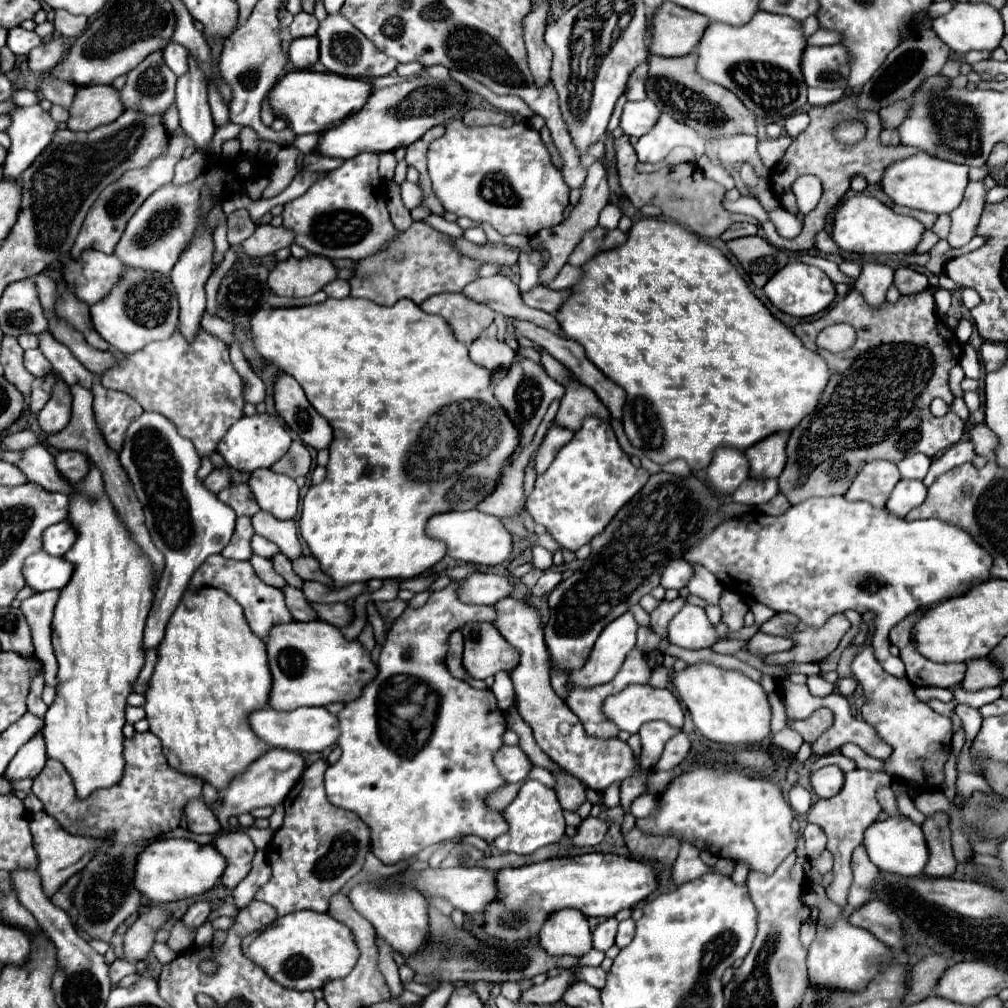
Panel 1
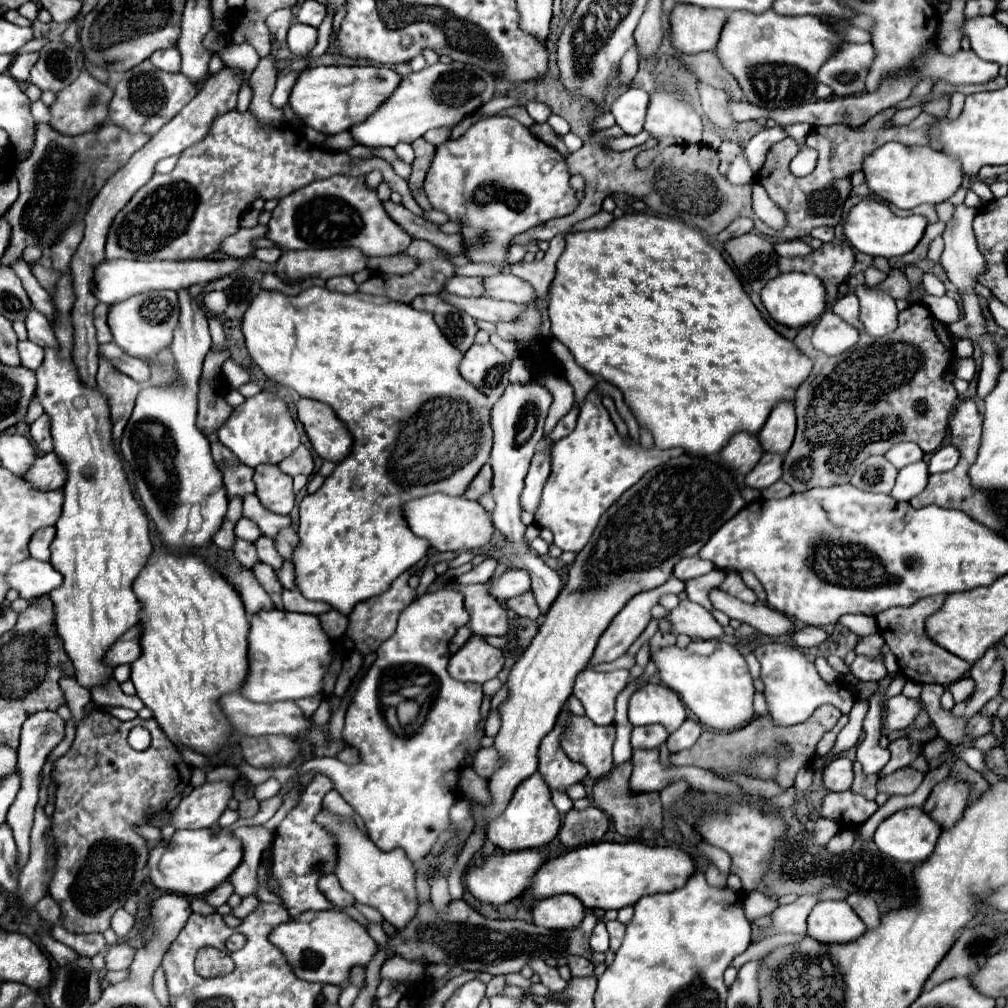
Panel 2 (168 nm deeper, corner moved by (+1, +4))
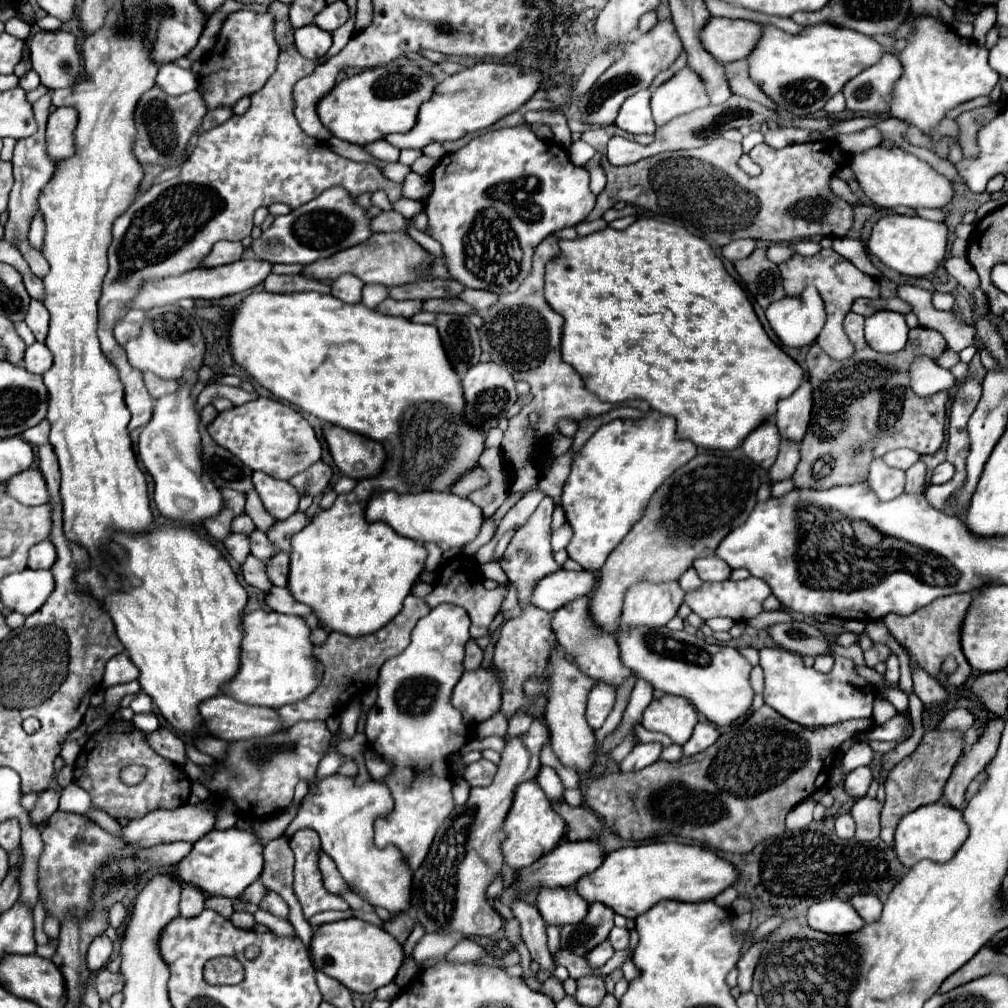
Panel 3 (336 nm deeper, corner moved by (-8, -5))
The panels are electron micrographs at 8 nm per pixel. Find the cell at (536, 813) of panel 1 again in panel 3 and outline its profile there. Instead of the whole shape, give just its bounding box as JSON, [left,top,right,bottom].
[501,781,565,871]

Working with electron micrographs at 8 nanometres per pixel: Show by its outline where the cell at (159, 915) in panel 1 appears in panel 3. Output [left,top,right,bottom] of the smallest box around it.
[95,969,125,1001]

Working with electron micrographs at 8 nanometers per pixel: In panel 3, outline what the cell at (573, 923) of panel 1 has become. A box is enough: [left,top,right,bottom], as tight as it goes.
[537,887,589,925]

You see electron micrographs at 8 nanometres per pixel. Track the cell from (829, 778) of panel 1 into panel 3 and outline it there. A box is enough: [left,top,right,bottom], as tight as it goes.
[845,767,873,799]

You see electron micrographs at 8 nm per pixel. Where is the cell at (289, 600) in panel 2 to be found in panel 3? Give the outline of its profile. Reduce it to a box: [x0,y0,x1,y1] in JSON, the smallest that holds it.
[265,585,311,617]

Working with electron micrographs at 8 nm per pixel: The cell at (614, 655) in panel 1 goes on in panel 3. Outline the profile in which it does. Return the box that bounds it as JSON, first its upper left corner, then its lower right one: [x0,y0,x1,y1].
[621,581,685,629]

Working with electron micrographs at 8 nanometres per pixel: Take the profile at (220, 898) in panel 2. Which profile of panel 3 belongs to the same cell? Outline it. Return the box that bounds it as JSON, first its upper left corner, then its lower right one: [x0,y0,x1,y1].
[243,881,269,905]

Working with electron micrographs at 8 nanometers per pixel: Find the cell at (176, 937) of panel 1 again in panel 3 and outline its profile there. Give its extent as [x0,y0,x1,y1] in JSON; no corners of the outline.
[205,897,233,919]

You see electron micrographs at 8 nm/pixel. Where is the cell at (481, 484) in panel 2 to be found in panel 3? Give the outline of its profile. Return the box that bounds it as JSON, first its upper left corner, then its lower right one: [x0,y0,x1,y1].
[451,465,489,497]

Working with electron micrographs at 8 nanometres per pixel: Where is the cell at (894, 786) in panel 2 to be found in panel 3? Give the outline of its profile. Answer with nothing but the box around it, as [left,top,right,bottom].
[881,729,963,847]

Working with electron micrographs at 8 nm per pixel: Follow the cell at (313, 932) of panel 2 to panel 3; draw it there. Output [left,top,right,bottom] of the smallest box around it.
[311,917,405,993]

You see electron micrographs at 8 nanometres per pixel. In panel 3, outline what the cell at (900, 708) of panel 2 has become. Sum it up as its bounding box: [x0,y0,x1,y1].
[863,715,909,743]

